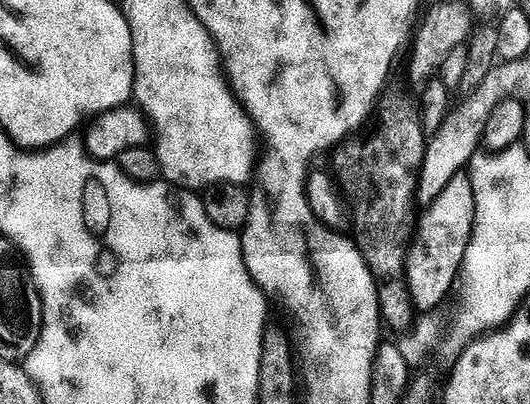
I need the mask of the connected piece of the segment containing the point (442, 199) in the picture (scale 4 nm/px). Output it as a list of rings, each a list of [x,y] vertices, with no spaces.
[[[469,170],[456,173],[452,181],[448,181],[444,193],[436,201],[430,203],[426,211],[416,223],[412,236],[410,252],[406,258],[406,280],[415,308],[432,303],[428,295],[443,295],[449,300],[454,282],[458,274],[463,274],[466,254],[470,248],[470,240],[474,238],[474,222],[476,221],[476,193],[472,187]]]

